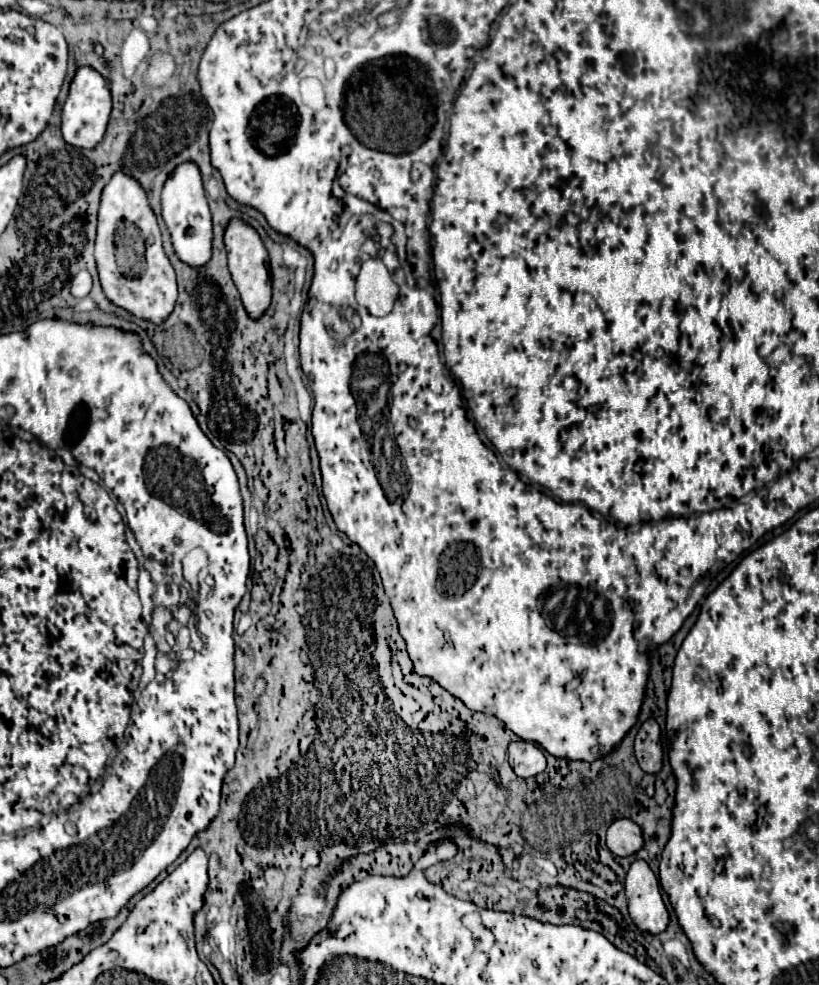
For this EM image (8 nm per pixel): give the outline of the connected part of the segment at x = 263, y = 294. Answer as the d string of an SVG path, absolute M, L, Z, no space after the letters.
M231 219L225 229L225 247L227 247L227 257L229 257L229 271L233 277L235 287L241 293L243 305L251 317L261 317L265 309L271 303L271 277L265 267L267 263L267 249L263 247L263 241L259 233L245 223L243 219Z

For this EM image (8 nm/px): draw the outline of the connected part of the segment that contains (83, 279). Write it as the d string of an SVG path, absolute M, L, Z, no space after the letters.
M79 271L75 277L73 277L73 281L71 281L71 295L73 297L87 297L89 295L89 291L91 291L91 285L93 285L93 281L91 281L91 275L87 273L87 271Z

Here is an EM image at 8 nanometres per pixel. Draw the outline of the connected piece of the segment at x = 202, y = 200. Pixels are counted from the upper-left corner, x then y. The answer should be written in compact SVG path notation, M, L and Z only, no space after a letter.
M181 163L171 171L161 195L163 203L163 221L171 231L175 253L181 261L191 267L201 267L211 259L211 211L207 205L207 197L203 191L203 181L199 167L195 163Z

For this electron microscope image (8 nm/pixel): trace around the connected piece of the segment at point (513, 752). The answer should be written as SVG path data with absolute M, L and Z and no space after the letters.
M515 741L508 746L508 761L519 777L535 777L545 771L543 751L529 741Z

